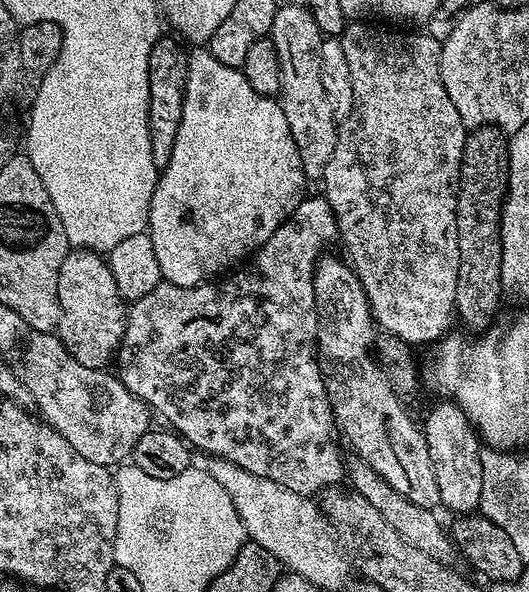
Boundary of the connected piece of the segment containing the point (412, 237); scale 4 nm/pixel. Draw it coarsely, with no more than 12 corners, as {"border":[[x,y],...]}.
{"border":[[353,20],[323,196],[374,323],[455,320],[441,43]]}

